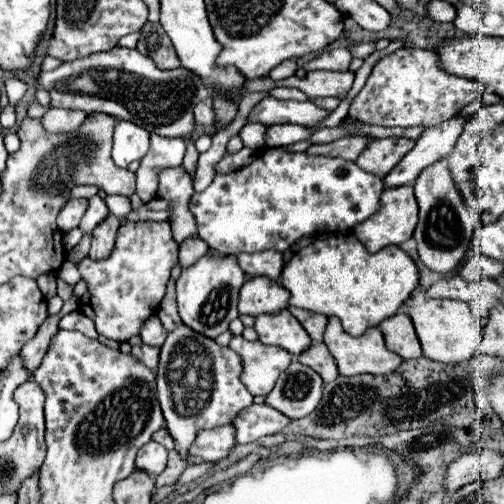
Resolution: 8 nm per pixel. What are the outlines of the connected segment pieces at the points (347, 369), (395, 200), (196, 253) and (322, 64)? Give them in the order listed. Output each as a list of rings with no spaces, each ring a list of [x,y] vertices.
[[[329,318],[329,324],[327,324],[327,330],[325,330],[325,346],[329,348],[331,356],[335,358],[337,362],[337,368],[339,368],[339,374],[343,376],[355,376],[355,374],[373,374],[373,376],[381,376],[381,374],[389,374],[389,372],[395,372],[397,366],[403,362],[401,356],[393,354],[387,350],[385,346],[385,340],[383,340],[383,334],[379,328],[369,328],[369,332],[365,336],[359,336],[359,338],[353,338],[349,336],[343,328],[341,328],[341,322],[337,318]]]
[[[405,186],[405,188],[391,188],[391,190],[385,190],[381,194],[381,206],[379,210],[369,216],[367,220],[359,222],[355,228],[353,228],[353,234],[355,238],[371,252],[379,252],[381,248],[389,246],[389,244],[403,244],[405,240],[409,240],[413,236],[413,230],[417,226],[417,200],[413,196],[413,186]]]
[[[191,236],[187,240],[183,240],[179,244],[179,262],[183,268],[187,268],[189,264],[193,264],[193,260],[201,258],[201,254],[205,254],[207,250],[207,242],[201,240],[199,236]]]
[[[337,48],[337,50],[325,50],[325,52],[317,54],[303,68],[307,72],[311,72],[311,70],[337,70],[337,72],[345,72],[345,70],[349,70],[349,64],[351,64],[349,50],[347,48]]]

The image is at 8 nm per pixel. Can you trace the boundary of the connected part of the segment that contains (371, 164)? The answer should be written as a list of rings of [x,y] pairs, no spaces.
[[[393,136],[393,138],[369,138],[369,148],[361,152],[361,156],[355,160],[359,168],[365,172],[371,172],[379,178],[387,176],[397,162],[415,146],[415,140]]]

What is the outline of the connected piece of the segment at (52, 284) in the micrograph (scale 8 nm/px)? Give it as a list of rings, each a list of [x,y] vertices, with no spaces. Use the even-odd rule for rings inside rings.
[[[43,274],[43,280],[37,280],[41,292],[43,292],[47,298],[51,298],[51,296],[57,294],[57,282],[55,282],[55,280],[57,280],[55,274]]]

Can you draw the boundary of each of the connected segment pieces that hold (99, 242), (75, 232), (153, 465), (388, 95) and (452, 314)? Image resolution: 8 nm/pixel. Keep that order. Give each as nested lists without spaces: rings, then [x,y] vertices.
[[[109,214],[105,220],[101,220],[101,224],[97,224],[97,228],[93,228],[89,258],[103,260],[105,256],[109,256],[109,250],[113,250],[119,226],[121,226],[121,220]]]
[[[78,227],[63,233],[63,245],[65,250],[69,251],[74,248],[82,237],[83,233]]]
[[[149,442],[145,444],[139,452],[137,452],[137,458],[135,458],[135,466],[149,472],[149,474],[161,474],[167,466],[167,450],[157,444],[157,442]]]
[[[399,48],[375,62],[367,84],[351,102],[349,116],[375,126],[437,126],[453,118],[463,106],[477,100],[481,92],[483,88],[475,80],[441,72],[435,52]]]
[[[425,300],[421,306],[411,306],[409,316],[413,320],[413,326],[417,330],[419,342],[423,346],[423,354],[441,364],[459,364],[469,360],[481,344],[483,328],[469,312],[469,306],[465,302],[457,300]]]

